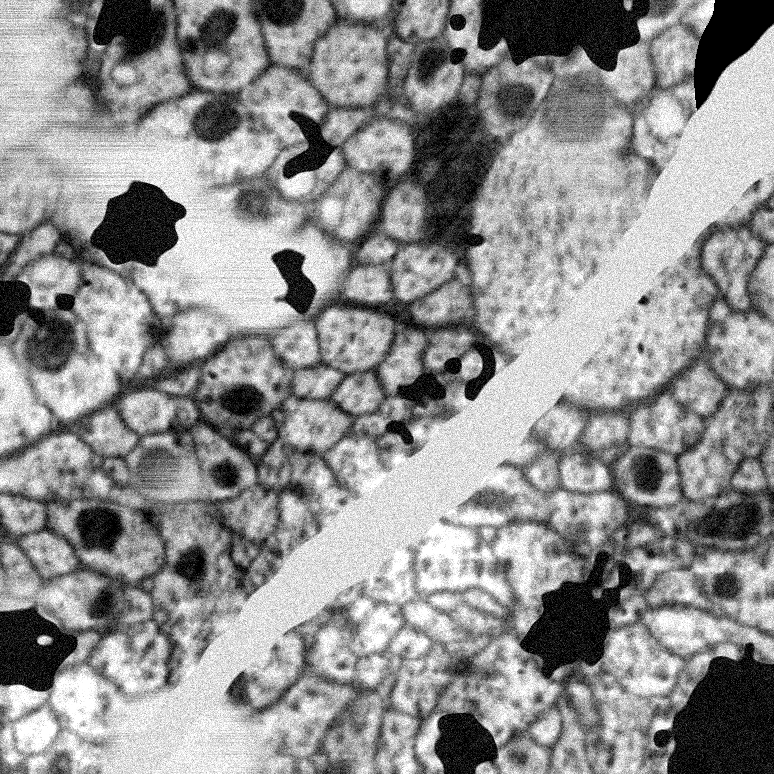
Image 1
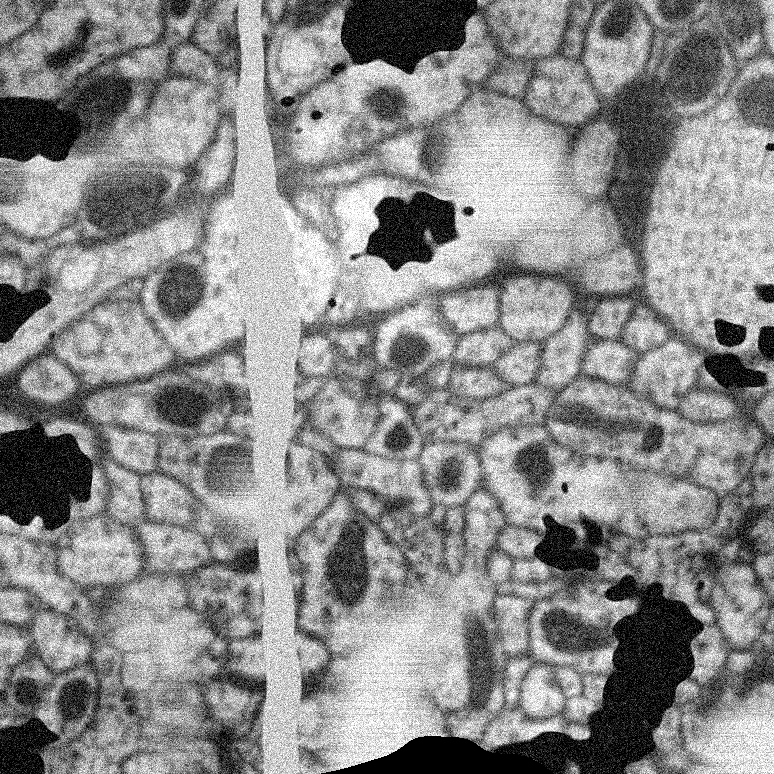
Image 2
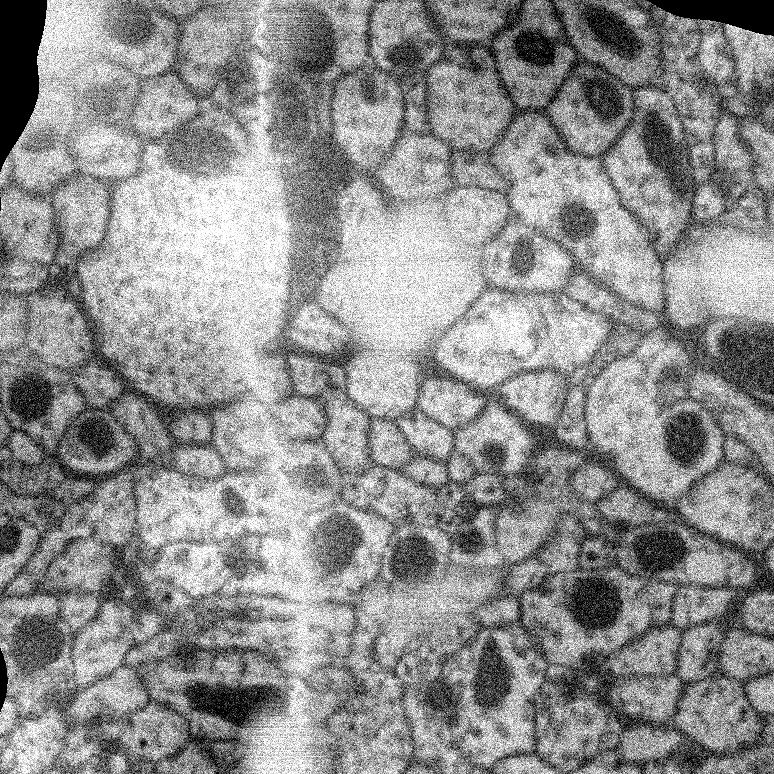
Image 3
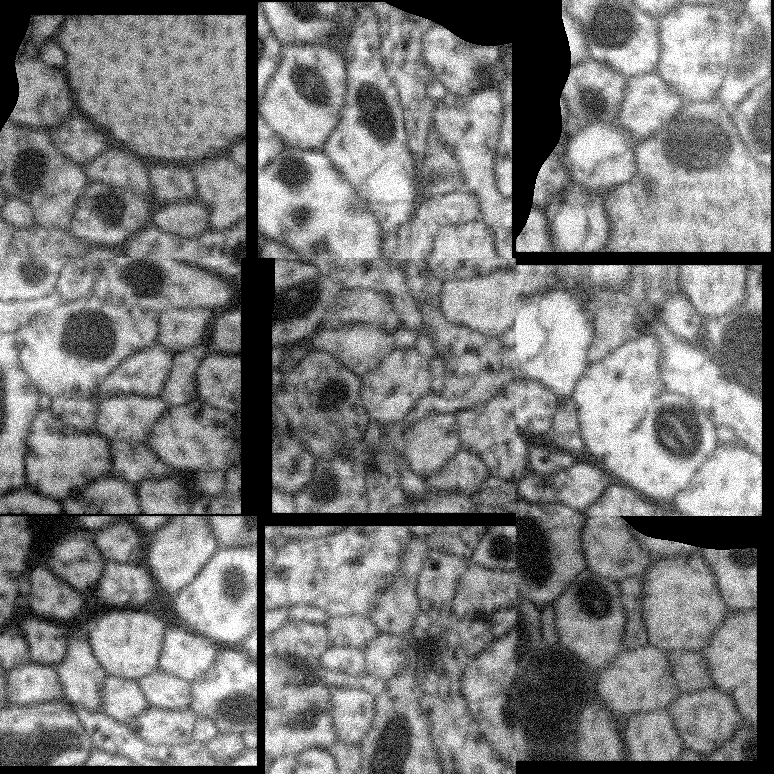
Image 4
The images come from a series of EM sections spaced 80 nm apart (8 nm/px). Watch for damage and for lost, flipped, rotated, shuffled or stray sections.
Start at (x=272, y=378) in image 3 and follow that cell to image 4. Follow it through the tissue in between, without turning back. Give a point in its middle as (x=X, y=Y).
(x=11, y=650)

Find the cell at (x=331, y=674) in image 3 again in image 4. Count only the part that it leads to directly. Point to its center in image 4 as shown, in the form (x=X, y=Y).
(x=352, y=709)

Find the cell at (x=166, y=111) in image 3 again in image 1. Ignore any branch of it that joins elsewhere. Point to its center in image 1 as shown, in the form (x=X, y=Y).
(x=627, y=71)

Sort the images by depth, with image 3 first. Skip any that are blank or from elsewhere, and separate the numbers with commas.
3, 2, 4, 1

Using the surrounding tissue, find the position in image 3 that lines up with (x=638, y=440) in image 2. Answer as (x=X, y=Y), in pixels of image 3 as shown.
(x=246, y=510)

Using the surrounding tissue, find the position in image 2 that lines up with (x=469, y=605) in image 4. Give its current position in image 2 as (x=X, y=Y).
(x=418, y=497)

